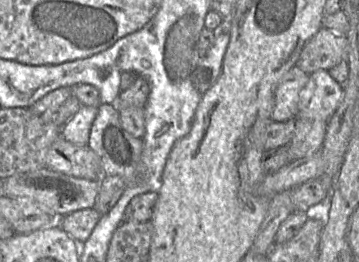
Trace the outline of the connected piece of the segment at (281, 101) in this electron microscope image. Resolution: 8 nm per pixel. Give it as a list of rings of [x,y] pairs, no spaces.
[[[295,65],[282,77],[274,92],[272,121],[294,121],[298,114],[299,93],[308,82],[309,75]]]

